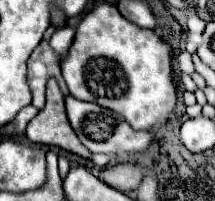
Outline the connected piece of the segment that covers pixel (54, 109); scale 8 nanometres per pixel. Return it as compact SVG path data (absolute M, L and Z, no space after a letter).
M56 79L48 81L46 107L28 123L26 137L32 143L54 145L54 147L60 147L64 151L86 157L86 159L90 159L90 155L92 155L80 143L80 139L76 139L76 133L68 123L66 109L64 109L64 95L62 95Z

